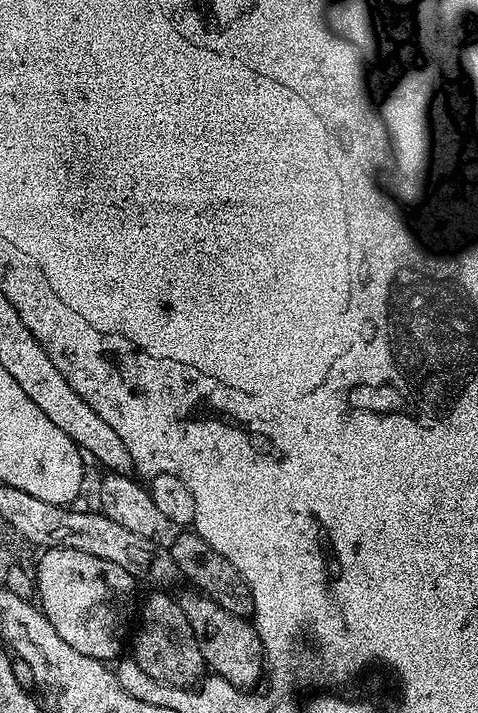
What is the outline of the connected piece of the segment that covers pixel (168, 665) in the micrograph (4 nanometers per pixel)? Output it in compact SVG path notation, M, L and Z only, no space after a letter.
M152 590L148 597L144 600L144 605L138 608L138 624L140 620L140 629L135 629L134 640L136 636L136 652L134 659L138 662L138 666L142 666L142 670L146 670L146 674L150 678L160 681L161 684L170 684L173 688L187 688L195 685L197 681L205 675L206 665L202 658L202 650L198 646L198 642L194 638L194 630L190 626L190 622L186 618L186 614L182 610L179 599L174 595L167 596L167 591Z

